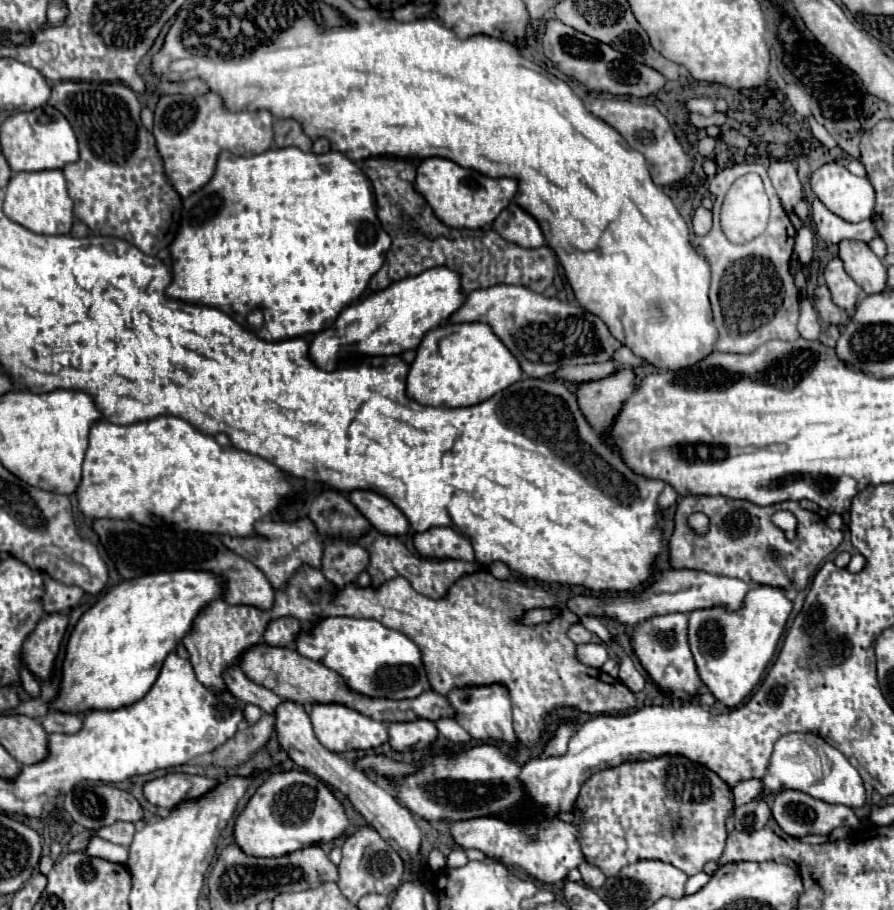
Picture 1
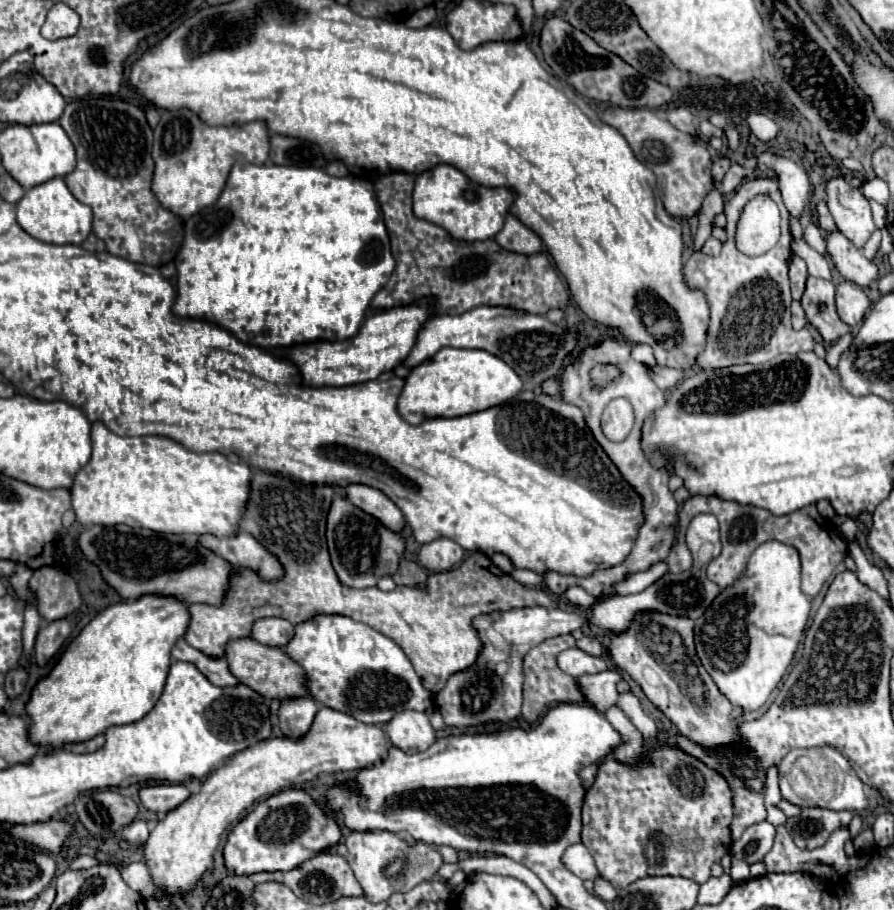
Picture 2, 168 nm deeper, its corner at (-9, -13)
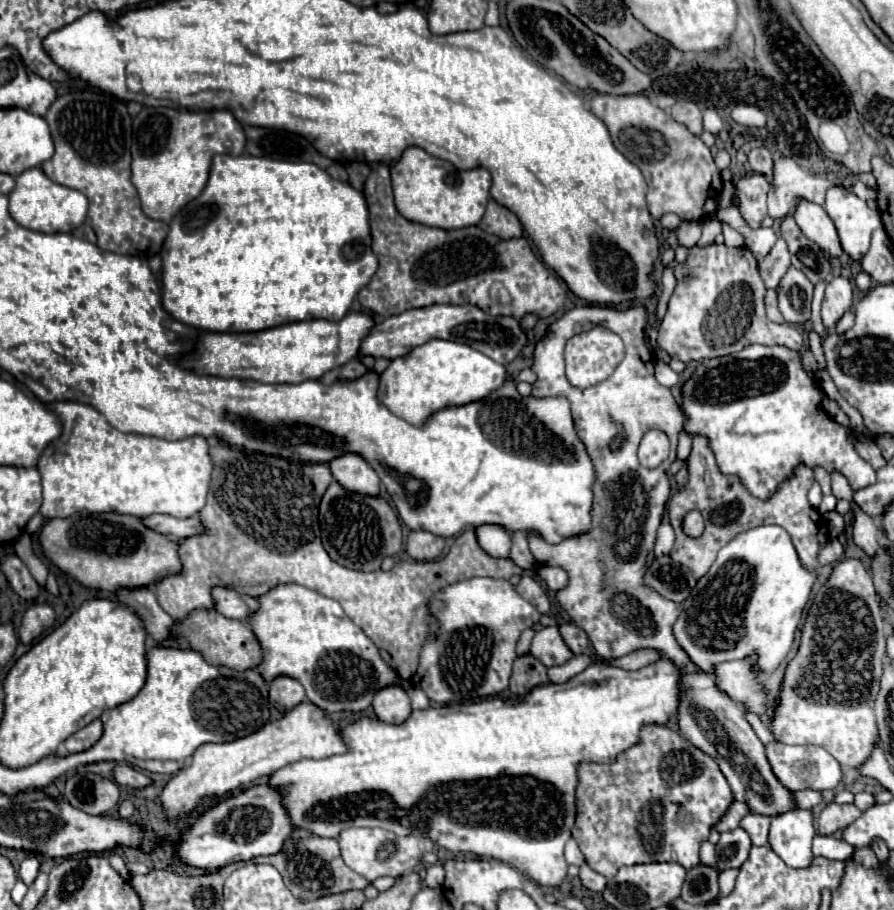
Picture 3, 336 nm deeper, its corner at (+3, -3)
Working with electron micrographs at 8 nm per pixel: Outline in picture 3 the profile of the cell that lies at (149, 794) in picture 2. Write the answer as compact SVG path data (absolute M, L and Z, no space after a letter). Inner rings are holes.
M116 764L112 774L114 774L114 780L118 784L130 786L130 788L144 788L144 786L148 786L152 782L144 772L136 770L136 768L128 766L128 764Z

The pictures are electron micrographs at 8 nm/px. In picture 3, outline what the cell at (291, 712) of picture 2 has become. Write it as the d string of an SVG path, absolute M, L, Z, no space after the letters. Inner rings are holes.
M278 676L270 684L270 702L278 710L292 710L296 704L300 704L306 698L306 692L302 684L290 676Z

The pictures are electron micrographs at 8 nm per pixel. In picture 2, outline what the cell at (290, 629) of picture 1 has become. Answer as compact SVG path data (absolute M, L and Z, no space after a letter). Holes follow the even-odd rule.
M264 618L256 622L252 630L252 638L264 646L284 648L294 636L294 626L282 618Z

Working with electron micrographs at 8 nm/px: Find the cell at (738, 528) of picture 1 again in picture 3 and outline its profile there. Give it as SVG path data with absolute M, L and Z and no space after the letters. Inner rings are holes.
M694 436L692 452L686 462L688 462L690 480L686 488L678 490L678 494L674 494L668 502L668 516L676 530L676 544L670 552L670 558L686 566L694 574L694 578L702 578L708 572L708 568L716 560L718 550L724 544L728 544L728 540L732 540L738 532L744 532L744 530L750 530L762 524L782 526L792 536L792 542L796 546L796 552L802 564L812 570L818 568L816 556L818 556L818 550L828 542L828 530L818 510L814 510L808 504L808 490L814 484L812 468L798 464L794 468L794 474L788 480L784 480L768 500L758 500L742 486L738 476L720 472L716 464L716 456L710 450L710 440L706 436ZM690 510L700 510L704 516L706 528L700 538L690 538L682 530L682 520Z

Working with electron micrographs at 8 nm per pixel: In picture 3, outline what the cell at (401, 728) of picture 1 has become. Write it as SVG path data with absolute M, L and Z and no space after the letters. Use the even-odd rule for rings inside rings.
M390 684L382 690L378 690L374 694L372 708L374 708L376 716L388 724L400 724L400 722L408 720L408 716L412 714L410 698L398 684Z

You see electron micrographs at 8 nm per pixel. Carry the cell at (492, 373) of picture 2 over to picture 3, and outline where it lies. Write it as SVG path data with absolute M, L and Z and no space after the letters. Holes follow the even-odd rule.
M430 340L390 362L380 374L376 398L396 416L422 426L434 412L486 398L506 380L506 368L486 354L450 340Z

